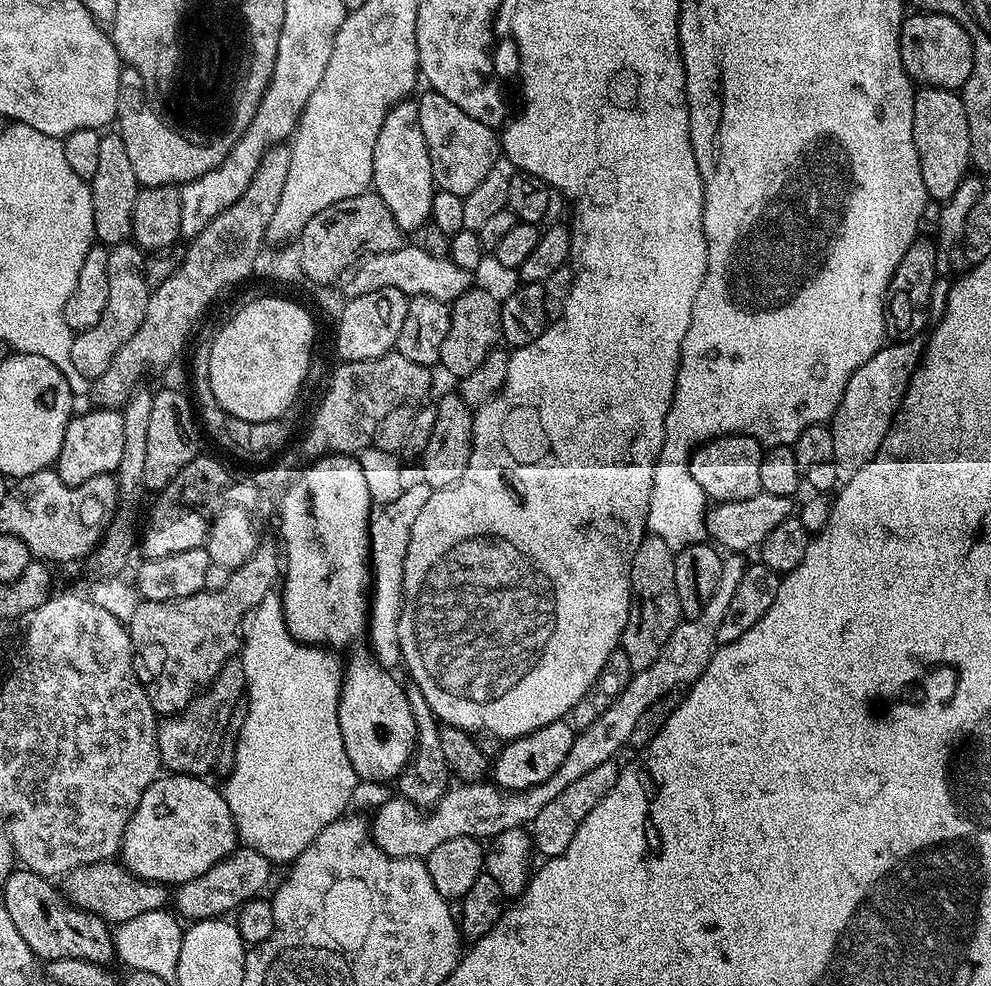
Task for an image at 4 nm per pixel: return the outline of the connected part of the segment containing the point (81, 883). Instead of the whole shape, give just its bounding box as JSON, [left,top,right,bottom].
[62,860,170,926]

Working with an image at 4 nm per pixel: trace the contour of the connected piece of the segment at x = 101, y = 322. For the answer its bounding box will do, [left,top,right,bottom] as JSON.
[70,242,150,382]

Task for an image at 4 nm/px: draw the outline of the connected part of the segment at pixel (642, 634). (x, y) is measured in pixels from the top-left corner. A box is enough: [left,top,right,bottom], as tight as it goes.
[620,534,682,673]

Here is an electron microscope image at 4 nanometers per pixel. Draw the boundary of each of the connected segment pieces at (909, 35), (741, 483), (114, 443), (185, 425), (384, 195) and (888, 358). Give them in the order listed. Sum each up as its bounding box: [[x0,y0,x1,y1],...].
[[900,10,974,90],[688,434,765,502],[54,407,126,486],[145,388,202,489],[372,100,434,233],[830,335,925,470]]

